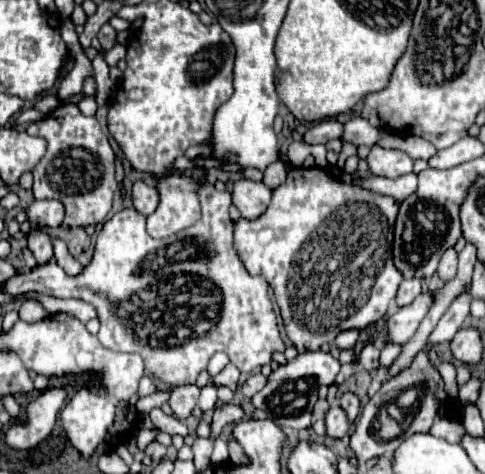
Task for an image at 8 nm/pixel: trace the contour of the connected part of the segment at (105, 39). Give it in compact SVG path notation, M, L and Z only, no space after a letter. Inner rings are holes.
M110 23L104 24L100 31L97 34L98 40L100 41L100 44L103 49L110 50L115 46L117 32L115 29L110 25Z

